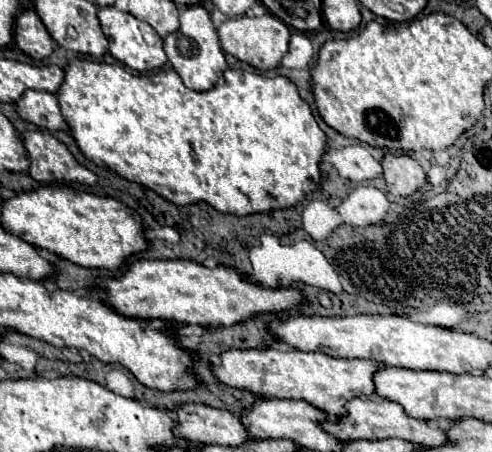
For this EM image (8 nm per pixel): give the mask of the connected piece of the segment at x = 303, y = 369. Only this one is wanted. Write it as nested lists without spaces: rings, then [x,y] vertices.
[[[231,349],[221,355],[221,367],[213,367],[213,373],[219,381],[229,387],[249,389],[263,397],[279,397],[279,399],[303,399],[333,417],[341,417],[345,411],[345,403],[353,397],[371,397],[375,395],[373,375],[385,369],[385,365],[377,361],[363,359],[335,359],[319,351],[277,351],[277,349],[249,349],[239,351]]]

